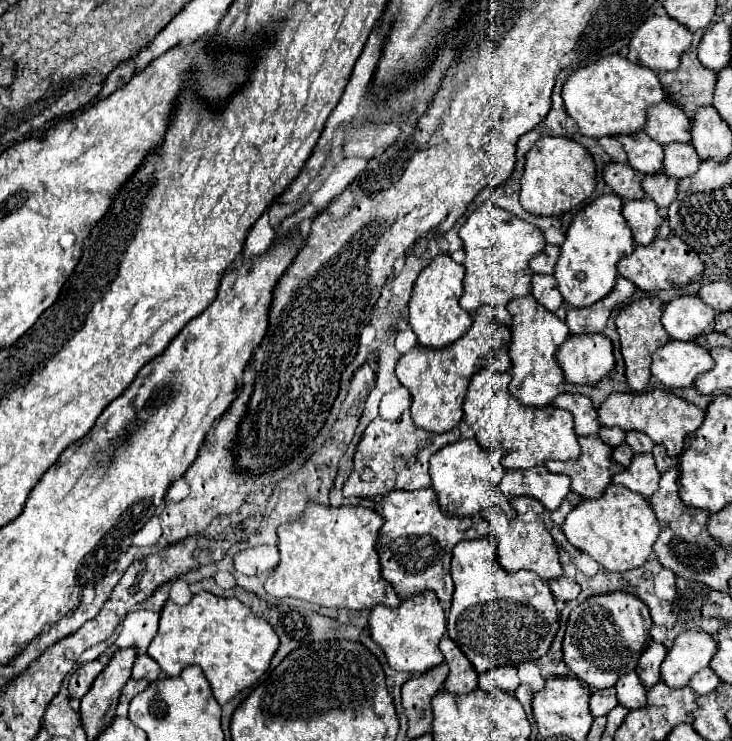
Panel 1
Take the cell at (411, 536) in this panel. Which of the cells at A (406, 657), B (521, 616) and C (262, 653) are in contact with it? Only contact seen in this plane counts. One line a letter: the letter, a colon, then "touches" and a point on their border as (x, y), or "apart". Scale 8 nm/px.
A: touches (424, 591)
B: touches (451, 559)
C: apart

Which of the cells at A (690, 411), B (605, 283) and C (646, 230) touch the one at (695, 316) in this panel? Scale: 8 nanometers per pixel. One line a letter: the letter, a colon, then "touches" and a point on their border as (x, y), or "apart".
A: apart
B: apart
C: apart

